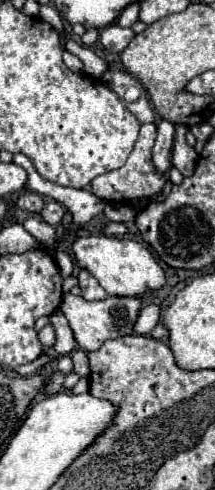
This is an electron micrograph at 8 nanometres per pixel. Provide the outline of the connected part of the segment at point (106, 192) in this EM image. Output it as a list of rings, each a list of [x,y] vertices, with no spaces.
[[[148,123],[140,127],[140,135],[138,141],[134,145],[134,151],[130,153],[128,161],[114,171],[102,173],[92,181],[92,193],[98,195],[104,201],[112,201],[112,203],[124,203],[124,201],[132,201],[132,199],[140,199],[140,197],[152,197],[156,193],[162,191],[166,179],[164,175],[154,171],[154,163],[152,163],[152,147],[154,147],[154,139],[156,139],[156,125]]]

